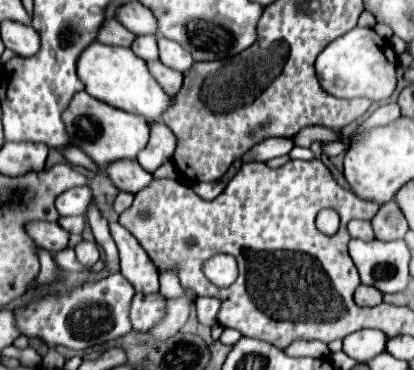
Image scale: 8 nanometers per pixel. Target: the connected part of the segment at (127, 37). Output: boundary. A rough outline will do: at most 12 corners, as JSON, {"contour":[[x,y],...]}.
{"contour":[[105,20],[97,34],[101,44],[125,46],[135,40],[117,20]]}

